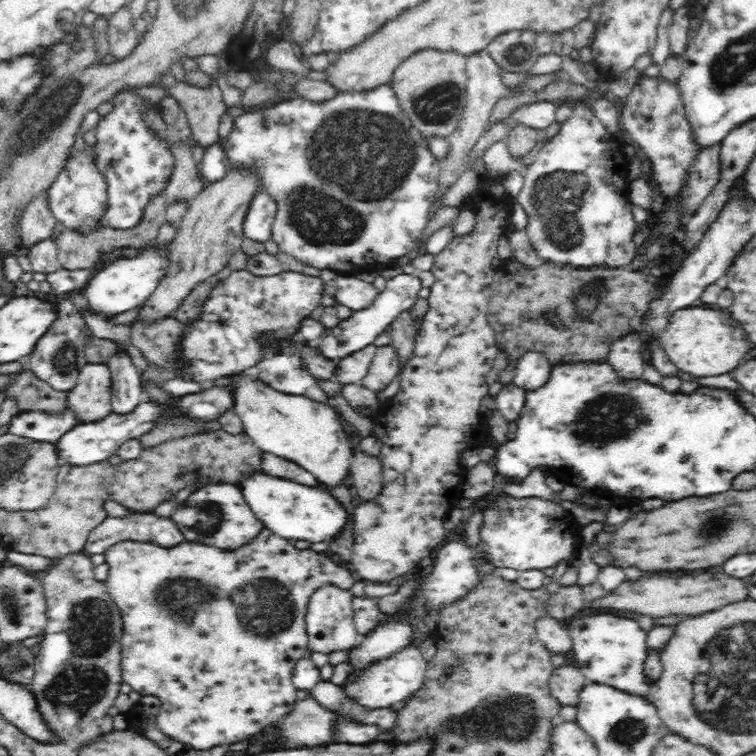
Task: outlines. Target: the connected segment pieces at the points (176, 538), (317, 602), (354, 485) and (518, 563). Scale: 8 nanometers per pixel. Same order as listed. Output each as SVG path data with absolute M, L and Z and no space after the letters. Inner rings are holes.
M130 512L122 518L109 517L102 521L90 532L83 551L87 554L102 554L111 548L114 544L123 541L146 542L159 545L162 548L170 548L184 542L184 536L176 528L176 524L168 518L160 518L152 512Z
M324 586L314 594L307 607L306 632L308 635L308 648L313 654L332 654L332 652L346 652L359 644L361 634L354 626L354 597L348 590L336 586Z
M359 450L354 451L348 482L357 502L375 502L383 494L383 479L383 469L378 457L372 458Z
M498 496L500 508L490 508L482 515L479 546L488 551L494 566L513 568L516 571L544 570L567 561L571 552L580 546L580 536L566 533L572 517L557 503L542 498Z

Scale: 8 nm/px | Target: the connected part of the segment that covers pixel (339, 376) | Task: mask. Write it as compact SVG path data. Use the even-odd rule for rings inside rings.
M370 344L362 350L358 350L358 352L350 353L344 358L335 360L335 371L332 380L343 387L348 386L348 384L360 385L362 379L367 375L376 349L376 346Z

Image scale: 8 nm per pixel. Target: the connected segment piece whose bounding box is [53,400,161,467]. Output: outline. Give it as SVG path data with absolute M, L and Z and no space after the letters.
M144 400L140 402L132 414L110 414L104 420L95 423L78 423L68 429L54 444L55 453L60 460L60 464L68 464L69 467L84 467L107 460L130 439L138 439L141 434L149 431L154 421L161 413L155 404Z

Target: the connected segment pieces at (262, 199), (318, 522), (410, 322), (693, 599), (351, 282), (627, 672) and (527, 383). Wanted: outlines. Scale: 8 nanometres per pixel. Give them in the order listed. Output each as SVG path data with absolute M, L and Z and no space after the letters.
M265 192L254 193L243 218L243 236L254 242L270 240L275 216L276 203L270 196Z
M263 471L244 474L236 486L240 488L256 518L280 538L308 541L311 544L322 540L330 542L344 528L348 518L344 508L328 492L296 484L292 480L274 478Z
M404 311L390 324L388 330L392 337L391 345L395 348L399 366L402 370L406 368L408 360L412 358L418 323L415 322L409 311Z
M704 572L700 576L696 576L696 574L682 576L682 578L644 576L638 582L624 582L616 592L612 592L606 598L596 600L596 604L588 605L588 607L618 608L618 610L628 610L628 612L638 612L638 614L652 614L651 617L654 619L666 617L666 614L680 615L686 618L687 616L698 617L703 613L748 599L746 580L732 578L722 572L716 572L716 574Z
M342 276L332 284L329 300L334 300L353 312L358 312L364 308L370 308L378 294L379 291L374 285L356 277Z
M592 614L572 618L566 625L574 643L573 650L582 674L592 682L609 684L626 692L646 697L655 693L652 684L646 684L643 675L644 660L649 653L647 633L639 622L632 618L612 614Z
M532 350L526 352L516 364L513 382L527 392L538 390L548 382L553 366L543 353Z

